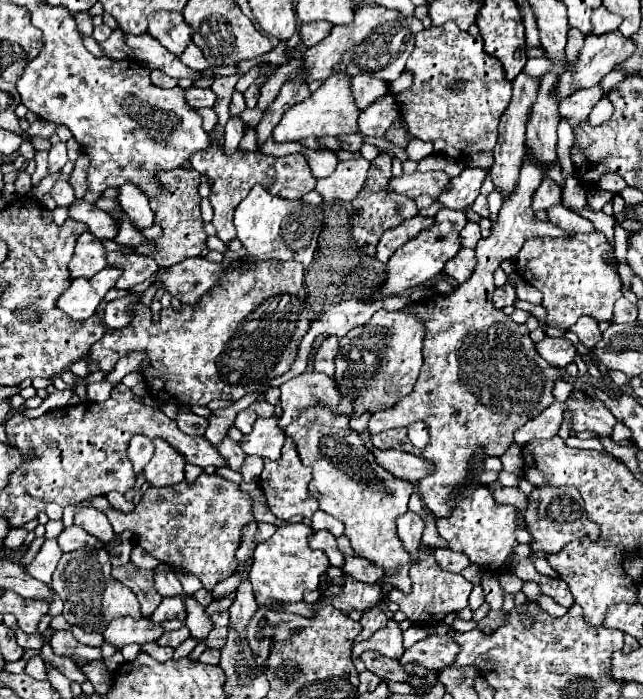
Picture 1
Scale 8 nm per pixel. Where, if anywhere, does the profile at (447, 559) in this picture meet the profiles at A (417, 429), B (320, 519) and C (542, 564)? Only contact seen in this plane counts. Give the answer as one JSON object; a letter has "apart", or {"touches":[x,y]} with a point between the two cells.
{"A":"apart","B":"apart","C":"apart"}

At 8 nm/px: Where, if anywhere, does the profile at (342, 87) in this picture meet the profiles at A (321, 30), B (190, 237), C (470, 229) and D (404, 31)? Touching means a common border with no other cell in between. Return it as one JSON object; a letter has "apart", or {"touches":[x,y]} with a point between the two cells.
{"A":"apart","B":"apart","C":"apart","D":{"touches":[332,75]}}

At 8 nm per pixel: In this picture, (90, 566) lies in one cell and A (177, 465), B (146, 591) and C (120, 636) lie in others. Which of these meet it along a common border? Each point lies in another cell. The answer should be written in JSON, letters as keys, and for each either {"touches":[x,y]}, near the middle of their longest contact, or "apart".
{"A":"apart","B":{"touches":[130,590]},"C":{"touches":[120,617]}}

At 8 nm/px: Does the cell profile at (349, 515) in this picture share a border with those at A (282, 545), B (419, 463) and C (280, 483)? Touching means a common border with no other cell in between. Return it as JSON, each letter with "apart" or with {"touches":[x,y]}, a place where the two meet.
{"A":"apart","B":{"touches":[388,471]},"C":{"touches":[307,467]}}

